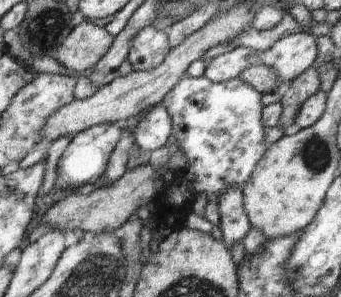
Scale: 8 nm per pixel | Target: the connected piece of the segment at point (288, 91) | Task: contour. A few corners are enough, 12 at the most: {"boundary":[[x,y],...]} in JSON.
{"boundary":[[312,67],[282,89],[278,127],[284,136],[299,129],[295,117],[308,97],[321,89]]}

